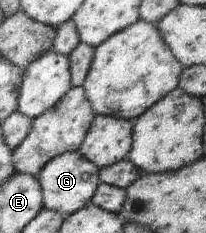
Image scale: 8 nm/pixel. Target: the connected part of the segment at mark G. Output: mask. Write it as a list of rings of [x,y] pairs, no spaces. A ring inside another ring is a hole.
[[[80,151],[55,157],[45,165],[38,176],[44,190],[44,207],[61,212],[65,216],[87,208],[100,187],[100,170],[100,166],[89,161]]]

